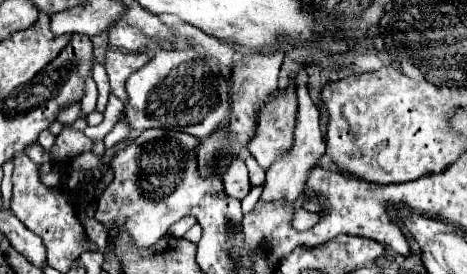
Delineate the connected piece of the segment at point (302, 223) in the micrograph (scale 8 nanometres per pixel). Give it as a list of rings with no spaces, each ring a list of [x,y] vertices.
[[[296,210],[292,216],[294,216],[292,226],[296,230],[310,230],[312,226],[318,224],[318,216],[312,214],[312,212],[306,212],[306,210]]]

